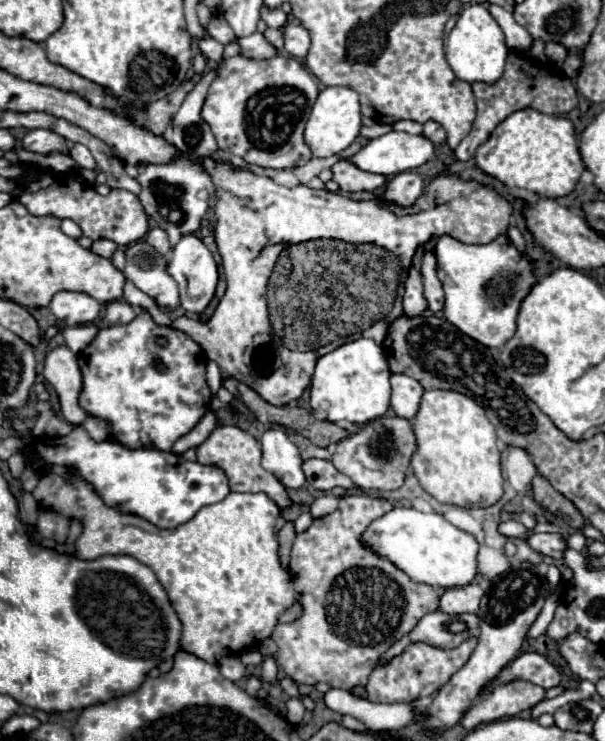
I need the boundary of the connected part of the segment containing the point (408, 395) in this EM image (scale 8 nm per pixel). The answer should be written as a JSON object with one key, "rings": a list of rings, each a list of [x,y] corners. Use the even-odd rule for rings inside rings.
{"rings":[[[392,374],[390,384],[392,384],[392,402],[390,402],[392,410],[396,412],[396,416],[412,420],[418,412],[424,388],[418,384],[418,380],[406,374]]]}

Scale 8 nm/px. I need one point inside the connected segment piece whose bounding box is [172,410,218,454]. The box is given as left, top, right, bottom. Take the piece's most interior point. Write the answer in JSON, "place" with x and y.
{"place":[199,433]}

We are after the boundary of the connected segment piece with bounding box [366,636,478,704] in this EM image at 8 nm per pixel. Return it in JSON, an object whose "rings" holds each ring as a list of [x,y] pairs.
{"rings":[[[474,636],[452,650],[434,648],[422,642],[410,644],[390,664],[380,666],[370,674],[370,680],[366,684],[366,698],[372,702],[382,702],[382,704],[400,704],[400,702],[412,702],[414,698],[420,698],[420,696],[430,696],[438,692],[452,678],[452,674],[458,672],[468,662],[476,644],[478,644],[478,638]]]}

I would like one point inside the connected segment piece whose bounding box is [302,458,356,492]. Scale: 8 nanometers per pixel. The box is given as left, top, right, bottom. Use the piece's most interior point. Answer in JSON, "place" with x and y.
{"place":[321,474]}

